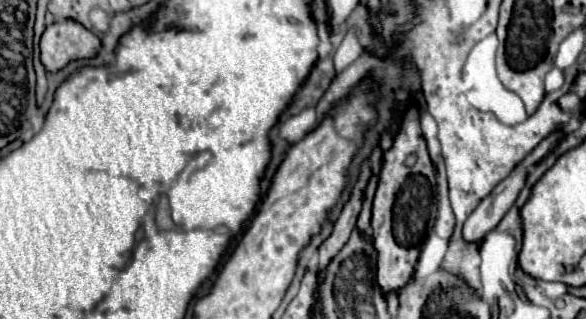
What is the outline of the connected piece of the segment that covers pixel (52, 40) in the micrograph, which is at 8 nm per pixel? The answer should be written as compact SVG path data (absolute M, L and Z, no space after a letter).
M58 21L46 27L40 39L40 59L46 71L60 71L70 61L90 59L102 49L102 41L76 21Z

